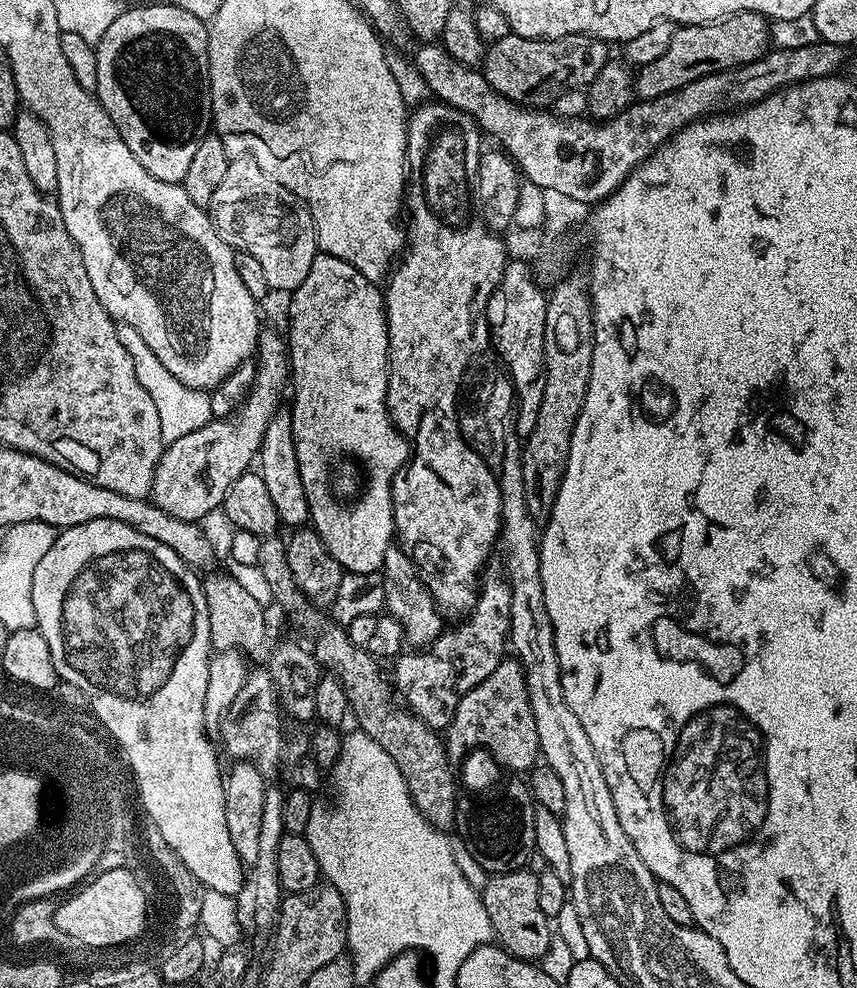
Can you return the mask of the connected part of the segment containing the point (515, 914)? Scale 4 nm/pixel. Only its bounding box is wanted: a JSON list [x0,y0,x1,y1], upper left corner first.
[482,870,554,961]

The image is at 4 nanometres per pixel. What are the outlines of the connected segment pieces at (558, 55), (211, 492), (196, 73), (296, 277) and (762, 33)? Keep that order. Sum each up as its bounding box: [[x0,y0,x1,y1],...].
[[482,34,609,106],[150,327,290,522],[94,2,212,184],[210,158,318,294],[635,12,770,100]]

